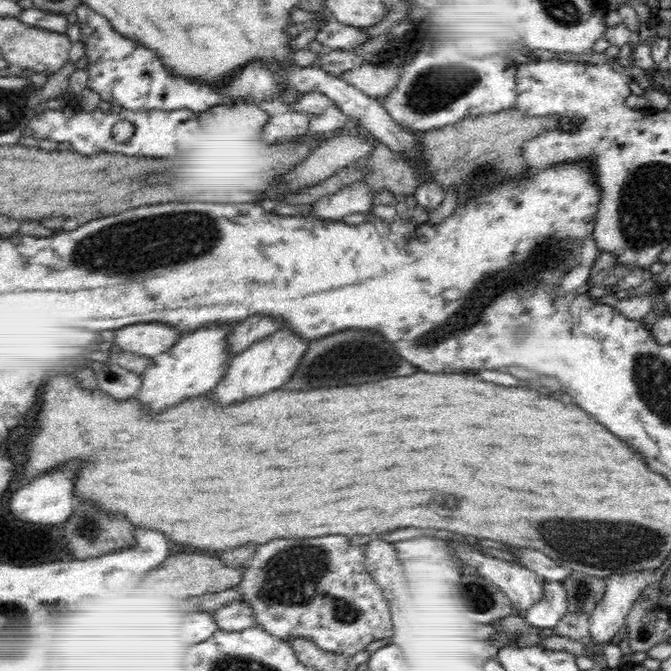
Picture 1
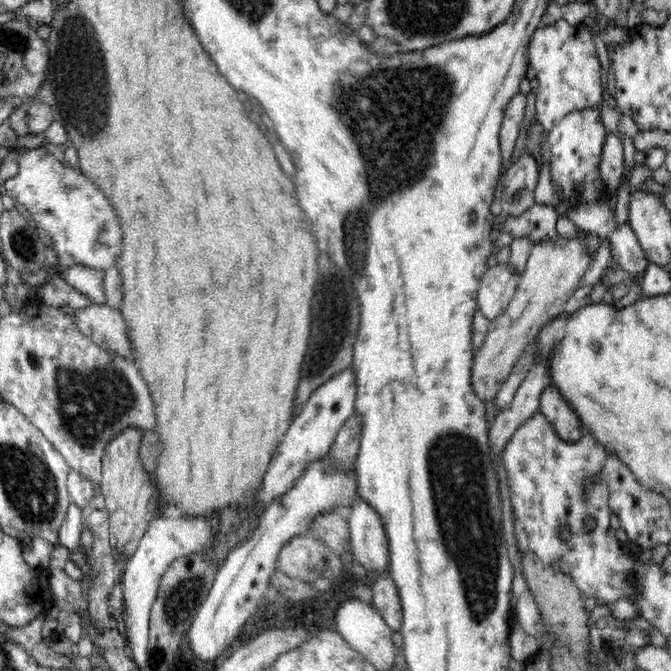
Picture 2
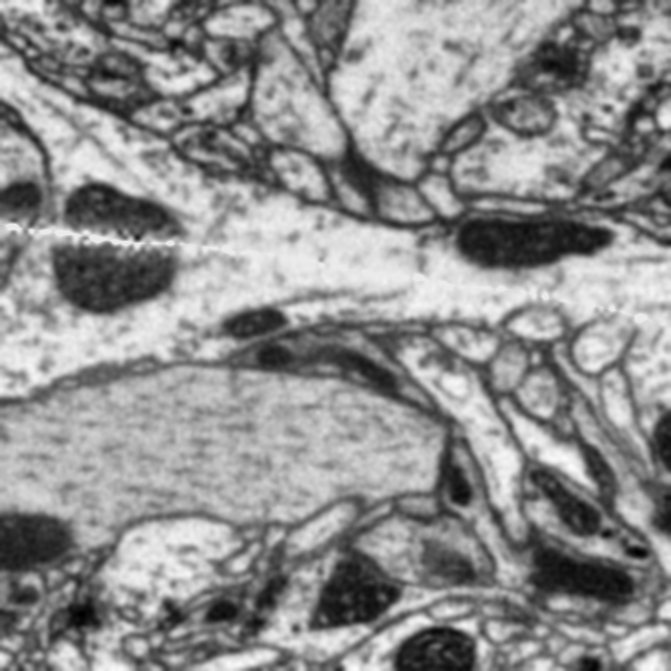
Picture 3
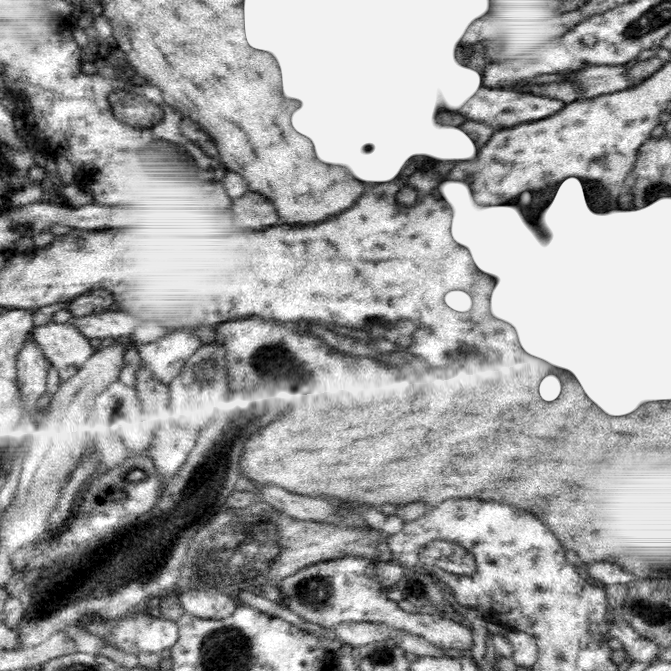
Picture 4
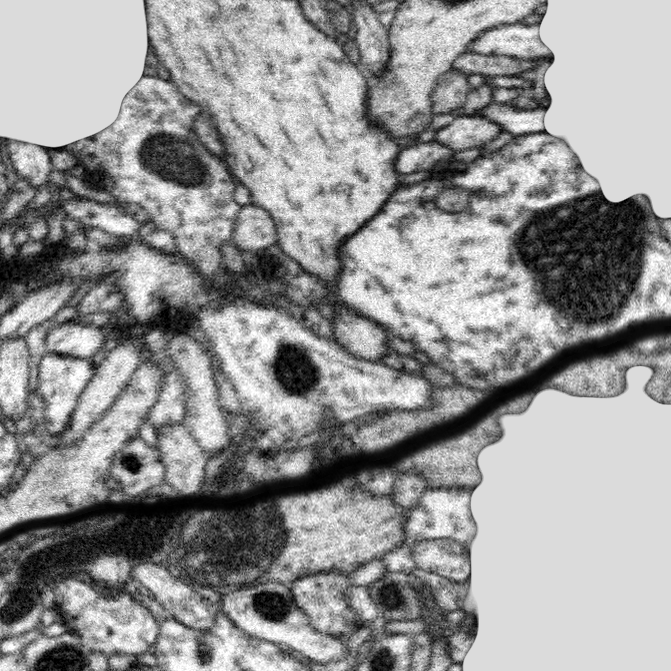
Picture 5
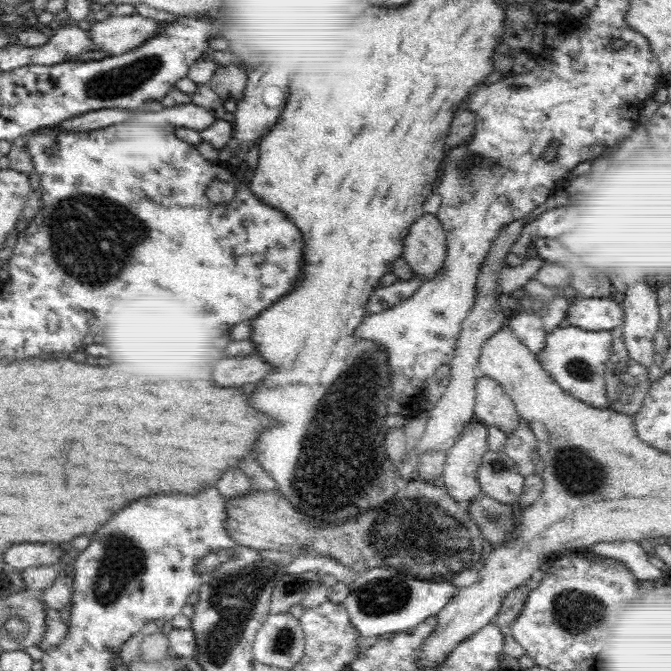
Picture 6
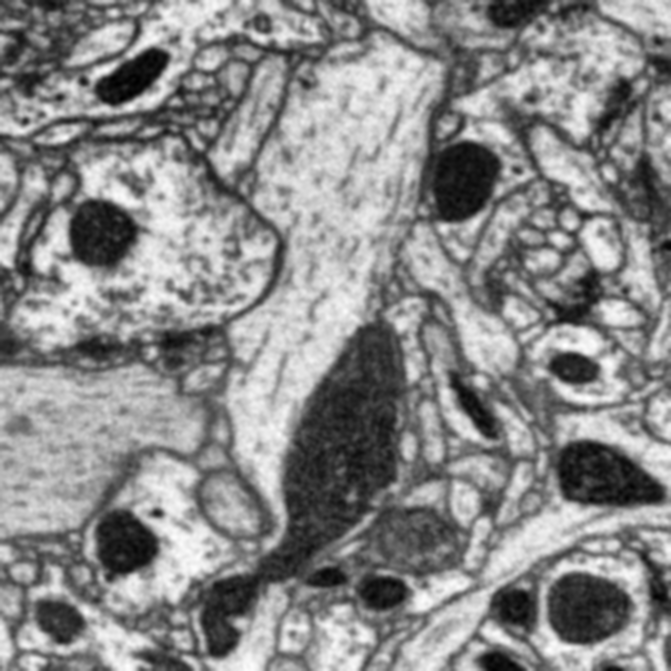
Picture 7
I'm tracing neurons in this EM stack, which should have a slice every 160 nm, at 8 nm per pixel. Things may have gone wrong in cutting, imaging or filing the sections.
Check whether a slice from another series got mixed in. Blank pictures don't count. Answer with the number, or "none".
none

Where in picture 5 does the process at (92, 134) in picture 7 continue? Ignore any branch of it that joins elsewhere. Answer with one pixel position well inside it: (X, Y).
(469, 132)

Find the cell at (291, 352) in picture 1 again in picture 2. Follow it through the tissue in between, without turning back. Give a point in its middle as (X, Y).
(309, 435)

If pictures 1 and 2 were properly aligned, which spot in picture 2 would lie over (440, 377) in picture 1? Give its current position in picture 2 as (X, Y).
(310, 228)

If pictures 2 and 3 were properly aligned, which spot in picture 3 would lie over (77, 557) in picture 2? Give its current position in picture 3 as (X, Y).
(509, 629)

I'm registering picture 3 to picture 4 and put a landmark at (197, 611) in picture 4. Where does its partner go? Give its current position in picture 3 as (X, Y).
(472, 609)

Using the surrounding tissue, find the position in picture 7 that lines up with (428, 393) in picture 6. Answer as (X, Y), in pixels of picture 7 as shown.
(431, 393)

